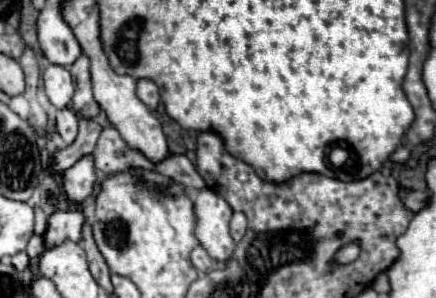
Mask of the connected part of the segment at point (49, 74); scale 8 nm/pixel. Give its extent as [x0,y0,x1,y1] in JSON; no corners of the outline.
[44,64,74,108]

